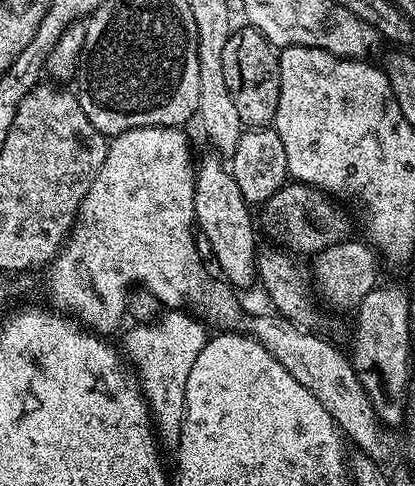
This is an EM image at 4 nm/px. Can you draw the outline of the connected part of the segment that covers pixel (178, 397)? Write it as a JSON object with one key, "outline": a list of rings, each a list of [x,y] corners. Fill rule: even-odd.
{"outline":[[[169,310],[156,322],[141,322],[138,328],[131,329],[125,336],[124,359],[135,373],[162,445],[176,445],[181,438],[181,424],[185,421],[187,374],[191,374],[191,366],[195,366],[195,358],[199,358],[199,350],[203,350],[205,345],[207,331],[204,326],[196,315],[188,311]]]}

